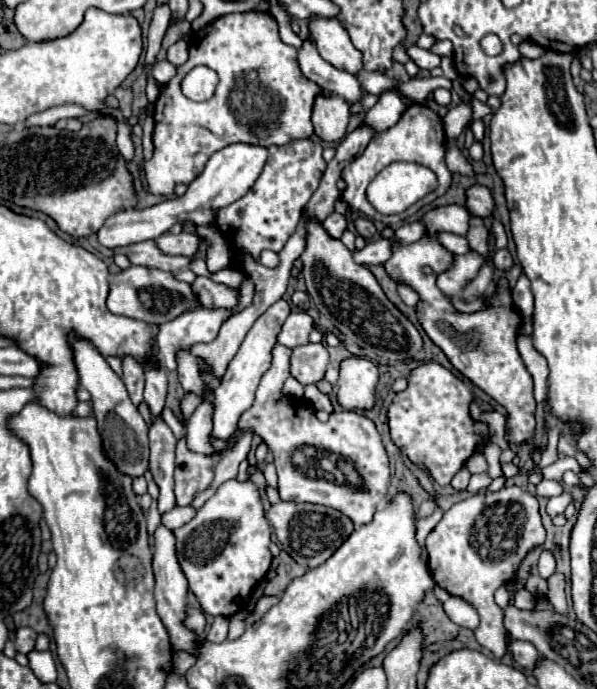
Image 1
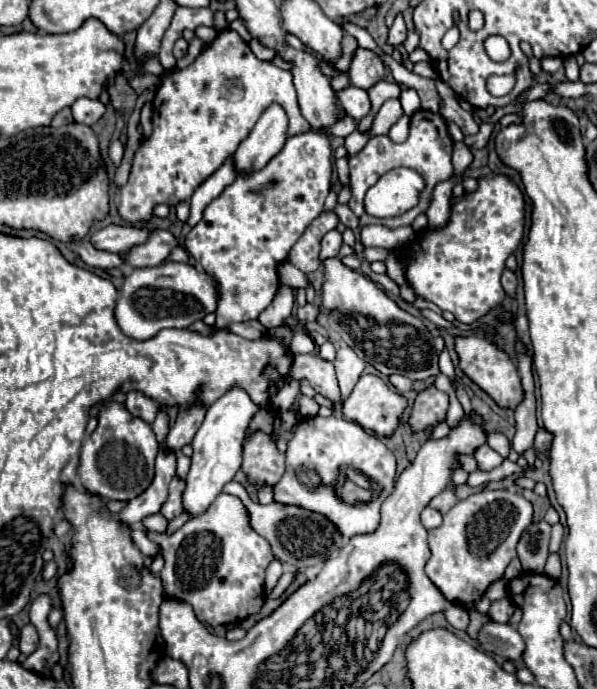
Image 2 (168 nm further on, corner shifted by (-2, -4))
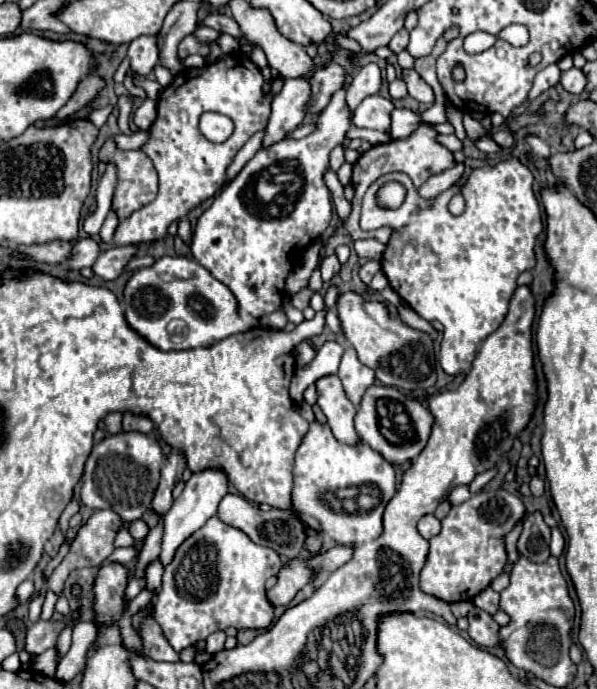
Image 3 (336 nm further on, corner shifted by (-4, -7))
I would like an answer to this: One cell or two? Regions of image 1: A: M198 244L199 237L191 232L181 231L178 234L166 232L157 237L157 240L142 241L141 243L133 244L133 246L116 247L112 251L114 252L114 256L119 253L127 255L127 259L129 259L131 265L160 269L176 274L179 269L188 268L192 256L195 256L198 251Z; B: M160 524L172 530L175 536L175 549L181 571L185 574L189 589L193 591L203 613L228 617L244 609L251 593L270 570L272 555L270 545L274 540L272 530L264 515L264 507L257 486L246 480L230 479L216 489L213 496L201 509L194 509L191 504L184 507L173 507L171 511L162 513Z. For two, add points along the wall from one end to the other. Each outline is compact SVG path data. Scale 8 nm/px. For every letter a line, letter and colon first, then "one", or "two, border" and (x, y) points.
A: two, border (155, 240), (156, 246), (166, 254), (187, 256), (190, 259)
B: two, border (197, 510), (187, 522), (172, 530)

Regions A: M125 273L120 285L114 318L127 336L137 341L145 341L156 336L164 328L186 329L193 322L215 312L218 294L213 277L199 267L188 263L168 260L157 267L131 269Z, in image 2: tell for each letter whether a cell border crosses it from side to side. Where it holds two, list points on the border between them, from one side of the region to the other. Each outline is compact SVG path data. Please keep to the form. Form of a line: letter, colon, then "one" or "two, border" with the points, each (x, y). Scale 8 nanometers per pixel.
A: one

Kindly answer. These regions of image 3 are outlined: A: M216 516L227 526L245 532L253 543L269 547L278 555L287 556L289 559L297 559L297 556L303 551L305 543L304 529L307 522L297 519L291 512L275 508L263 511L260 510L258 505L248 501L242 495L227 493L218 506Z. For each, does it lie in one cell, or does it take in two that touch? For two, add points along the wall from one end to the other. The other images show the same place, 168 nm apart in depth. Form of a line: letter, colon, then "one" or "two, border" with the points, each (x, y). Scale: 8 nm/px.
A: one

